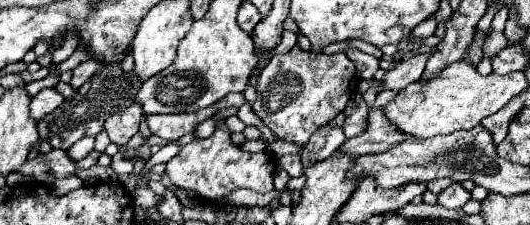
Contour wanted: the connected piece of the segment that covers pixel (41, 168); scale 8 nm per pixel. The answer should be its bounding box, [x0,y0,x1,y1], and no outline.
[18,149,78,187]

